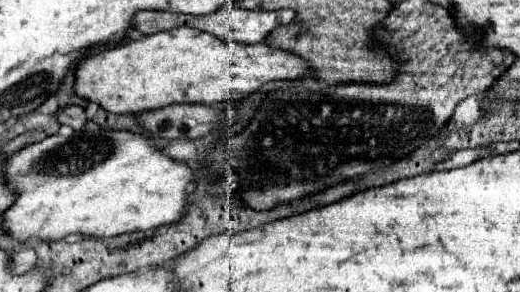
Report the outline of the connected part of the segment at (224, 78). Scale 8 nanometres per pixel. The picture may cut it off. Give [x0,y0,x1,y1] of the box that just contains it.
[76,27,314,113]

